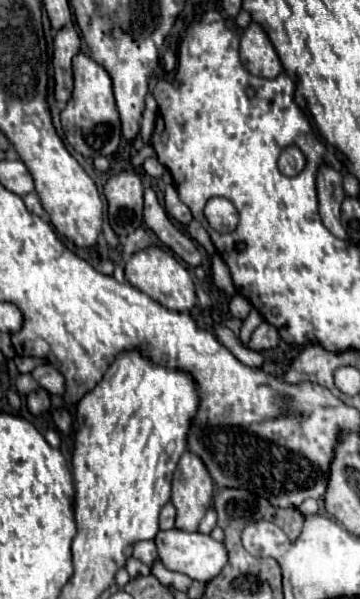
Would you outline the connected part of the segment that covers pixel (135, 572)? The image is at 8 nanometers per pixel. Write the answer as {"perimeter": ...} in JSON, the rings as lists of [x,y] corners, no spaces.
{"perimeter":[[[129,558],[125,568],[127,568],[127,572],[129,572],[129,576],[131,576],[131,578],[137,578],[137,576],[149,576],[149,574],[151,574],[151,568],[149,568],[149,566],[145,566],[143,562],[135,560],[135,558]]]}

